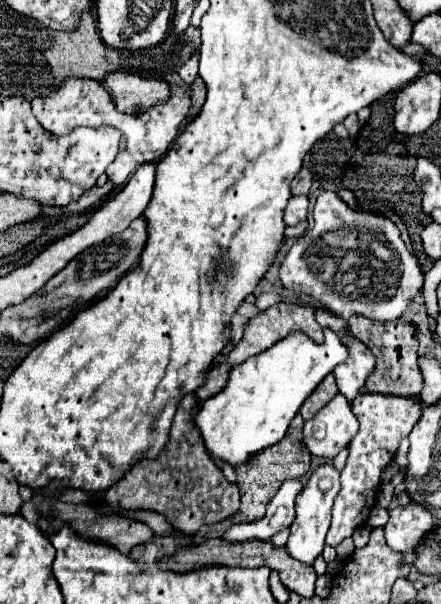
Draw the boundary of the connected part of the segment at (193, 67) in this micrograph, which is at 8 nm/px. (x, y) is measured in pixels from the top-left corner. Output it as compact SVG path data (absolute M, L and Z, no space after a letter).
M195 52L195 54L181 66L179 76L181 76L187 84L193 84L193 80L197 78L197 52Z

